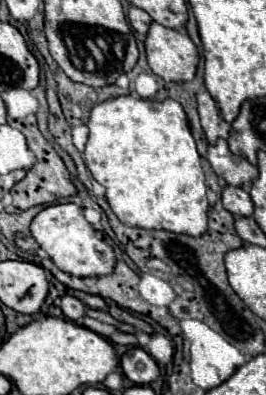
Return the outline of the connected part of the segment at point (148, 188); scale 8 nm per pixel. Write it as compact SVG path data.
M128 97L108 99L94 105L88 119L90 139L84 149L84 161L92 177L106 187L106 199L116 213L116 217L130 227L142 229L164 229L172 233L184 233L200 237L208 227L208 199L204 171L200 165L200 155L196 151L194 137L182 105L174 99L146 101Z

